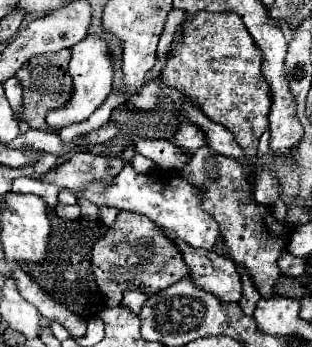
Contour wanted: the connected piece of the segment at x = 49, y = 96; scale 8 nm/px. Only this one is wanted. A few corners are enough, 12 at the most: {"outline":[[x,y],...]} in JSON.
{"outline":[[69,48],[33,56],[17,72],[23,118],[45,130],[45,110],[65,106]]}

